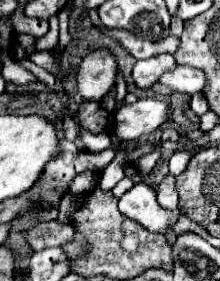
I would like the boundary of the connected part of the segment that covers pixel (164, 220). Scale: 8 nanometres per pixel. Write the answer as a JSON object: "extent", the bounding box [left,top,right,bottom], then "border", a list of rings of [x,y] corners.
{"extent":[120,182,178,234],"border":[[[144,182],[134,184],[128,192],[122,194],[120,210],[128,218],[140,222],[150,232],[164,234],[168,226],[172,226],[178,220],[178,210],[164,210],[162,206],[158,206],[156,192]]]}

